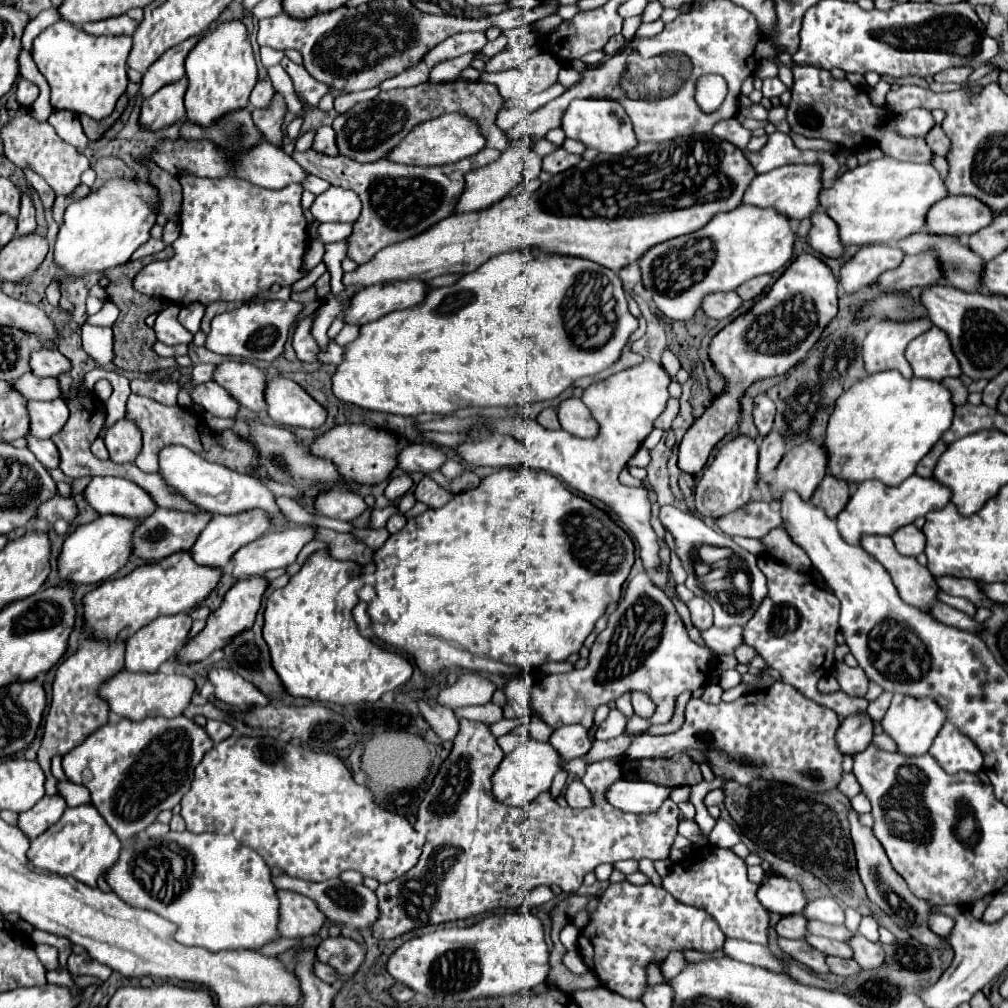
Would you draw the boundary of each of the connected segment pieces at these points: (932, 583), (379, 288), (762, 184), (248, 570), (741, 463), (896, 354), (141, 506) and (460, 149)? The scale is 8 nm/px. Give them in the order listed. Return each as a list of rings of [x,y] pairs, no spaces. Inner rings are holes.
[[[865,536],[861,540],[861,546],[887,568],[899,596],[907,604],[927,612],[933,608],[933,604],[939,602],[939,586],[931,572],[915,558],[901,556],[889,536]]]
[[[397,280],[393,284],[377,284],[373,288],[359,290],[343,308],[345,324],[369,324],[381,316],[409,308],[425,296],[427,288],[419,280]]]
[[[797,164],[797,166],[781,166],[777,170],[765,172],[765,174],[757,174],[753,178],[753,182],[749,184],[749,188],[745,190],[743,202],[741,204],[749,204],[749,206],[761,206],[761,208],[777,208],[777,212],[781,212],[783,216],[787,216],[789,220],[803,220],[809,218],[809,214],[813,214],[817,210],[817,194],[821,190],[821,168],[809,166],[809,164]]]
[[[283,528],[245,544],[233,554],[233,578],[249,578],[295,562],[301,548],[313,540],[313,528]]]
[[[735,436],[721,446],[713,462],[703,470],[695,486],[697,512],[703,516],[721,516],[737,510],[751,500],[751,490],[757,484],[757,442],[751,436]]]
[[[929,318],[913,322],[877,322],[863,342],[863,362],[867,374],[897,370],[901,376],[911,378],[913,372],[903,352],[913,338],[927,332],[931,326]]]
[[[113,476],[93,478],[85,488],[85,498],[99,514],[125,516],[125,518],[131,518],[131,520],[143,520],[157,510],[157,504],[153,504],[153,498],[141,486],[137,486],[129,480],[123,480],[123,478],[113,478]]]
[[[445,114],[435,120],[427,120],[417,124],[401,144],[389,156],[385,156],[391,162],[399,164],[413,164],[413,166],[439,166],[439,164],[451,164],[457,160],[463,160],[467,156],[477,154],[481,148],[485,148],[485,138],[479,134],[473,120],[469,120],[463,114]]]

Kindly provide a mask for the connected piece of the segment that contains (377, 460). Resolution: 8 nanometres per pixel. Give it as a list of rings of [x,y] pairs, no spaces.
[[[343,424],[315,438],[309,446],[309,452],[313,452],[313,456],[321,456],[337,464],[337,472],[341,472],[345,480],[353,480],[353,484],[359,486],[371,486],[383,482],[393,472],[393,468],[397,466],[397,454],[405,444],[407,440],[399,442],[391,434],[369,428],[367,424]]]

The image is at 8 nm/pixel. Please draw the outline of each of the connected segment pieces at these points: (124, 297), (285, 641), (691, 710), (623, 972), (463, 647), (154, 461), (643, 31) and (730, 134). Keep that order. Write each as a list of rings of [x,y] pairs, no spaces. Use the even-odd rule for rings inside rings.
[[[129,260],[117,268],[109,268],[109,272],[103,272],[103,278],[109,278],[107,296],[109,300],[121,310],[119,320],[113,324],[113,340],[115,340],[115,360],[113,364],[127,372],[151,372],[157,368],[175,368],[175,360],[163,360],[153,352],[153,344],[157,342],[155,330],[145,324],[145,318],[149,314],[161,312],[167,308],[167,302],[161,298],[141,298],[139,292],[133,290],[133,276],[141,270],[141,260]]]
[[[317,550],[307,558],[301,570],[291,576],[287,586],[273,590],[273,594],[267,598],[263,638],[269,644],[273,668],[291,696],[323,700],[341,706],[353,702],[377,702],[383,692],[397,690],[411,678],[413,664],[407,656],[375,644],[357,630],[351,610],[359,602],[357,590],[365,584],[361,568],[363,566],[357,562],[335,560],[331,552]]]
[[[775,682],[767,690],[747,692],[735,702],[707,704],[691,698],[685,708],[685,724],[667,736],[637,736],[627,748],[627,760],[669,758],[679,752],[691,756],[697,764],[709,764],[715,776],[743,786],[755,780],[793,784],[809,792],[829,792],[841,782],[843,754],[837,750],[835,732],[839,716],[801,696],[797,688]]]
[[[627,880],[609,884],[601,894],[595,912],[591,912],[589,924],[579,934],[579,954],[583,964],[595,972],[601,986],[623,998],[639,1000],[647,988],[647,966],[663,966],[665,958],[677,950],[697,950],[711,954],[721,950],[725,934],[719,924],[699,908],[681,904],[665,888],[653,884],[635,886]]]
[[[503,468],[495,474],[481,480],[481,484],[473,490],[455,494],[443,508],[429,508],[425,514],[417,518],[409,518],[405,528],[397,534],[391,534],[389,540],[375,552],[375,590],[377,598],[369,604],[367,614],[371,616],[371,630],[377,638],[385,640],[389,646],[411,654],[417,666],[425,674],[439,674],[449,666],[487,672],[487,674],[517,674],[521,670],[537,668],[543,662],[559,662],[567,660],[569,654],[581,650],[585,638],[593,632],[595,622],[603,616],[609,604],[617,604],[621,598],[621,586],[627,580],[631,566],[635,564],[635,544],[629,532],[621,528],[605,510],[593,506],[587,498],[571,492],[561,480],[547,472],[537,472],[529,468]],[[527,620],[539,620],[539,626]]]
[[[131,394],[129,400],[127,400],[125,418],[135,422],[139,426],[139,430],[143,432],[143,450],[141,450],[137,462],[135,462],[143,472],[159,472],[159,450],[163,446],[183,444],[189,450],[203,456],[205,460],[209,460],[209,462],[225,464],[225,466],[233,468],[235,472],[253,476],[259,482],[269,480],[269,472],[265,472],[265,468],[261,468],[261,464],[257,464],[257,458],[253,456],[253,444],[245,444],[245,440],[241,440],[241,436],[237,436],[237,432],[233,432],[233,430],[213,432],[205,424],[203,416],[195,414],[191,408],[165,406],[165,404],[159,404],[159,402],[151,400],[151,398]]]
[[[655,20],[655,22],[649,22],[649,24],[641,24],[639,26],[639,30],[637,30],[637,36],[639,38],[647,38],[647,36],[655,36],[655,34],[659,34],[661,30],[663,30],[663,22],[661,20]]]
[[[737,118],[731,120],[723,120],[713,128],[713,134],[731,142],[733,146],[737,146],[739,150],[747,148],[747,142],[751,140],[751,130],[747,130]]]

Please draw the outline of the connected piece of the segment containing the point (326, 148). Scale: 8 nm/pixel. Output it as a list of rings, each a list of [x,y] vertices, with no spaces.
[[[321,126],[317,128],[315,134],[315,142],[313,142],[313,150],[335,156],[337,154],[337,142],[335,142],[335,132],[331,126]]]

